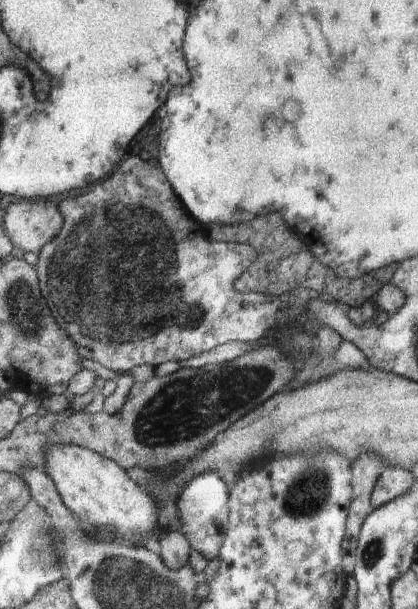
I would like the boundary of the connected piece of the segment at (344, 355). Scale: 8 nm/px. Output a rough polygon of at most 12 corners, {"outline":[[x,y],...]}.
{"outline":[[348,340],[314,370],[317,379],[340,369],[370,370],[360,348]]}

